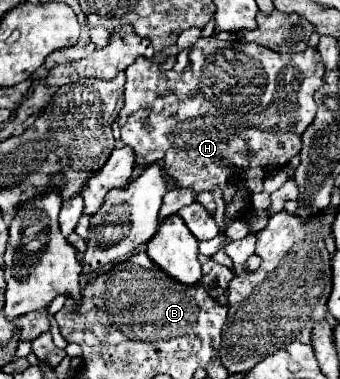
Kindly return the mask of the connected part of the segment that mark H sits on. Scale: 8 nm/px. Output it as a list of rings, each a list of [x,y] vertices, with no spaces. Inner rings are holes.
[[[201,37],[191,53],[191,71],[183,71],[183,73],[175,73],[175,71],[161,71],[161,65],[171,57],[177,55],[177,45],[169,45],[167,49],[163,49],[163,53],[155,53],[153,59],[145,59],[145,57],[137,57],[137,61],[133,65],[127,67],[127,83],[125,83],[125,107],[121,109],[117,123],[121,129],[121,143],[129,145],[135,149],[135,163],[137,165],[149,165],[149,163],[159,163],[167,175],[171,175],[179,187],[193,187],[195,193],[199,191],[213,191],[215,187],[223,189],[225,201],[229,201],[233,197],[233,183],[231,179],[241,179],[245,183],[245,187],[251,193],[259,193],[263,191],[263,177],[265,173],[279,169],[283,165],[289,163],[289,159],[301,151],[301,135],[307,129],[307,125],[311,125],[311,119],[315,119],[317,113],[317,105],[315,105],[315,91],[319,87],[323,87],[323,63],[319,57],[319,51],[315,47],[307,47],[303,53],[275,53],[271,49],[263,49],[261,45],[253,45],[253,43],[241,43],[235,41],[231,45],[223,45],[223,41],[215,39],[215,37]]]

